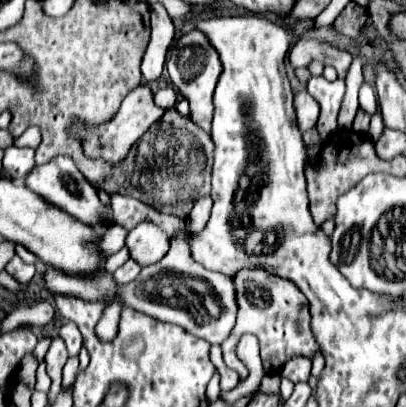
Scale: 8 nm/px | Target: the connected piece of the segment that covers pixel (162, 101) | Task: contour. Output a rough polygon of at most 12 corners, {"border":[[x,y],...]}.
{"border":[[165,86],[154,95],[159,108],[175,104],[175,88]]}

